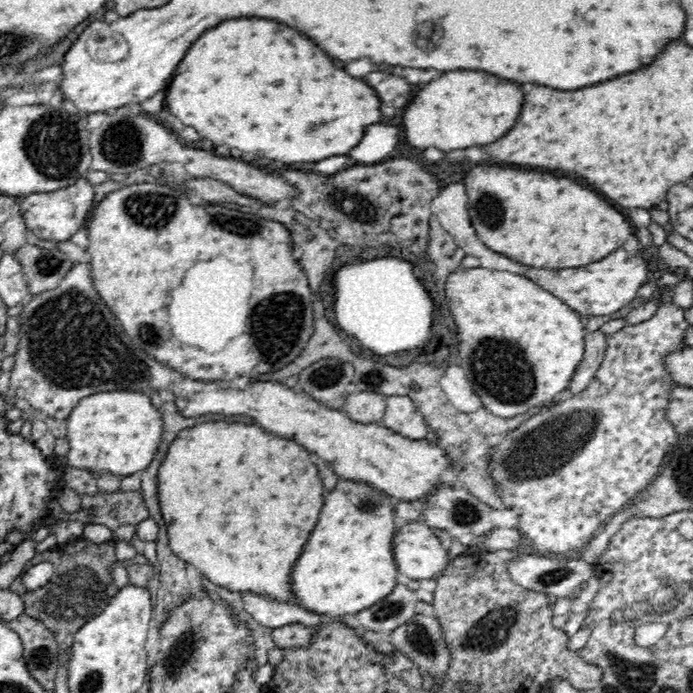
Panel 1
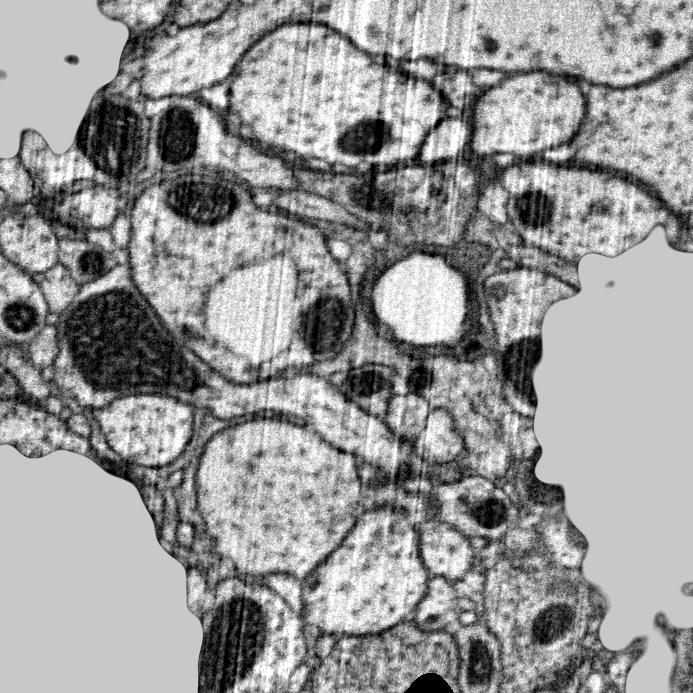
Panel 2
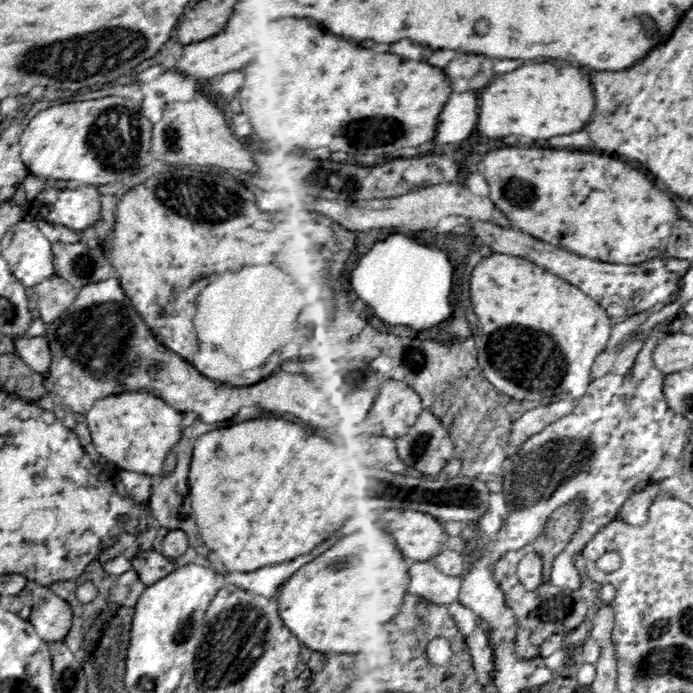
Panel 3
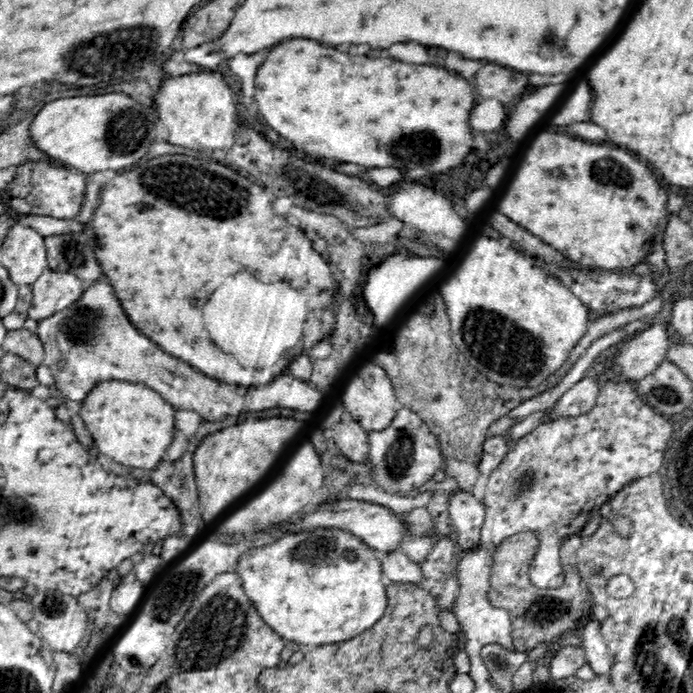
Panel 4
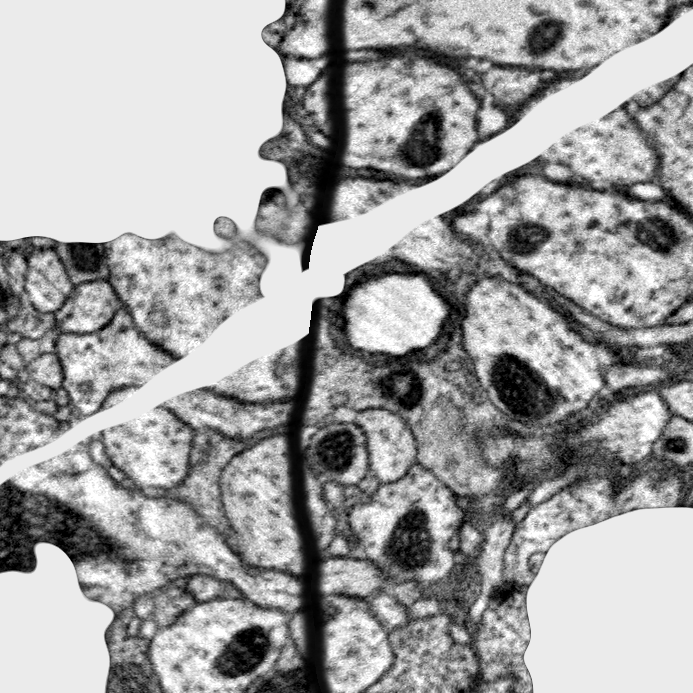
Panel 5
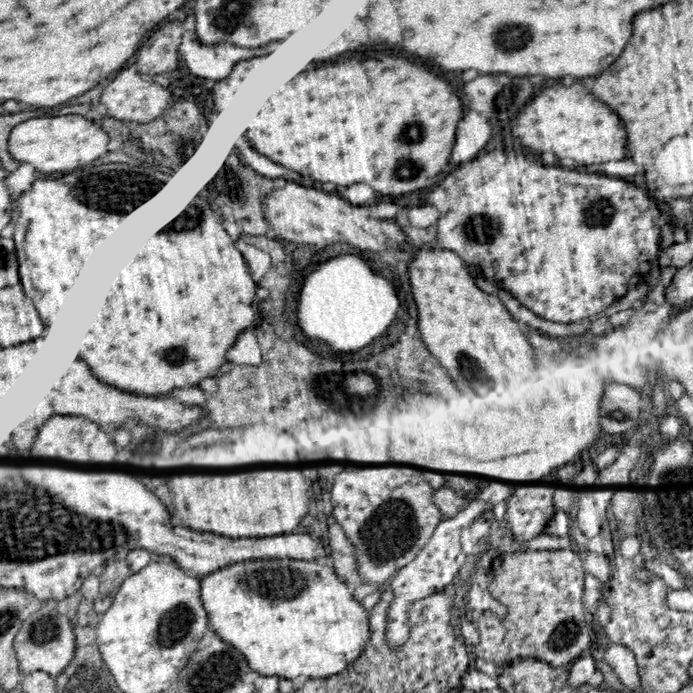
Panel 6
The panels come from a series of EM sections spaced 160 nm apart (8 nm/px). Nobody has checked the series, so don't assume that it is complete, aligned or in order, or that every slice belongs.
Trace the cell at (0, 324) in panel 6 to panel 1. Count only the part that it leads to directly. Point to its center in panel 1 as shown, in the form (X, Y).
(9, 279)

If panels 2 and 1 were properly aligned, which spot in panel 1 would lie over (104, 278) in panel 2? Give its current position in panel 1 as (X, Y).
(51, 276)

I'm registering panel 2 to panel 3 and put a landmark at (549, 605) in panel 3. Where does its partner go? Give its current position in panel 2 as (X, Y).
(550, 612)

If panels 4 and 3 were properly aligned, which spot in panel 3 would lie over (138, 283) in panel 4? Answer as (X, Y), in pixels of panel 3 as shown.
(133, 285)

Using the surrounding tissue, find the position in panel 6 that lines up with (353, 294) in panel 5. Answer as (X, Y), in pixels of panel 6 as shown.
(322, 289)

